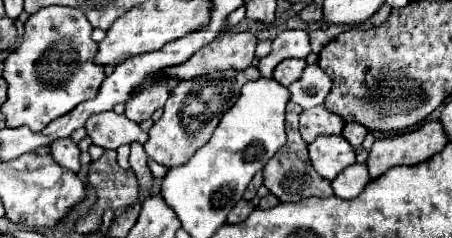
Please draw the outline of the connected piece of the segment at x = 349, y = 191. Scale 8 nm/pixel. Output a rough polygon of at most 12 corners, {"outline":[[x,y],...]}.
{"outline":[[354,163],[332,181],[334,195],[354,199],[366,187],[366,165]]}

